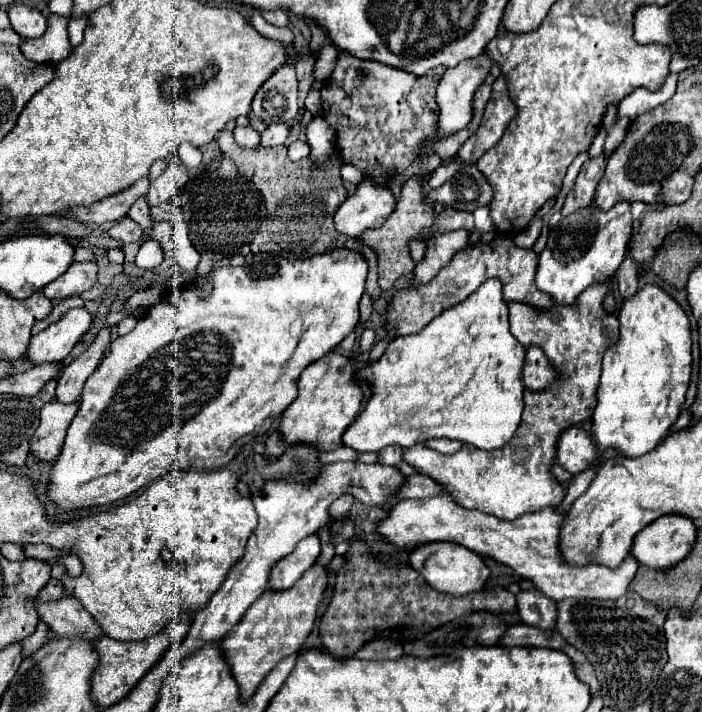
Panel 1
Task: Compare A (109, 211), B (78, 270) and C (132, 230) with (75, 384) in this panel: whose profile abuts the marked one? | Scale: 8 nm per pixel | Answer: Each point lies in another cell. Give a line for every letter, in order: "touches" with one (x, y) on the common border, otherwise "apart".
A: apart
B: apart
C: apart

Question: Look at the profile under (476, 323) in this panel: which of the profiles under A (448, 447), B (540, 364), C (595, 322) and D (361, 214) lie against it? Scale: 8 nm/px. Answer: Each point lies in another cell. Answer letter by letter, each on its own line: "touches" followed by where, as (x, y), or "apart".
A: touches (445, 437)
B: touches (521, 369)
C: touches (510, 437)
D: apart

